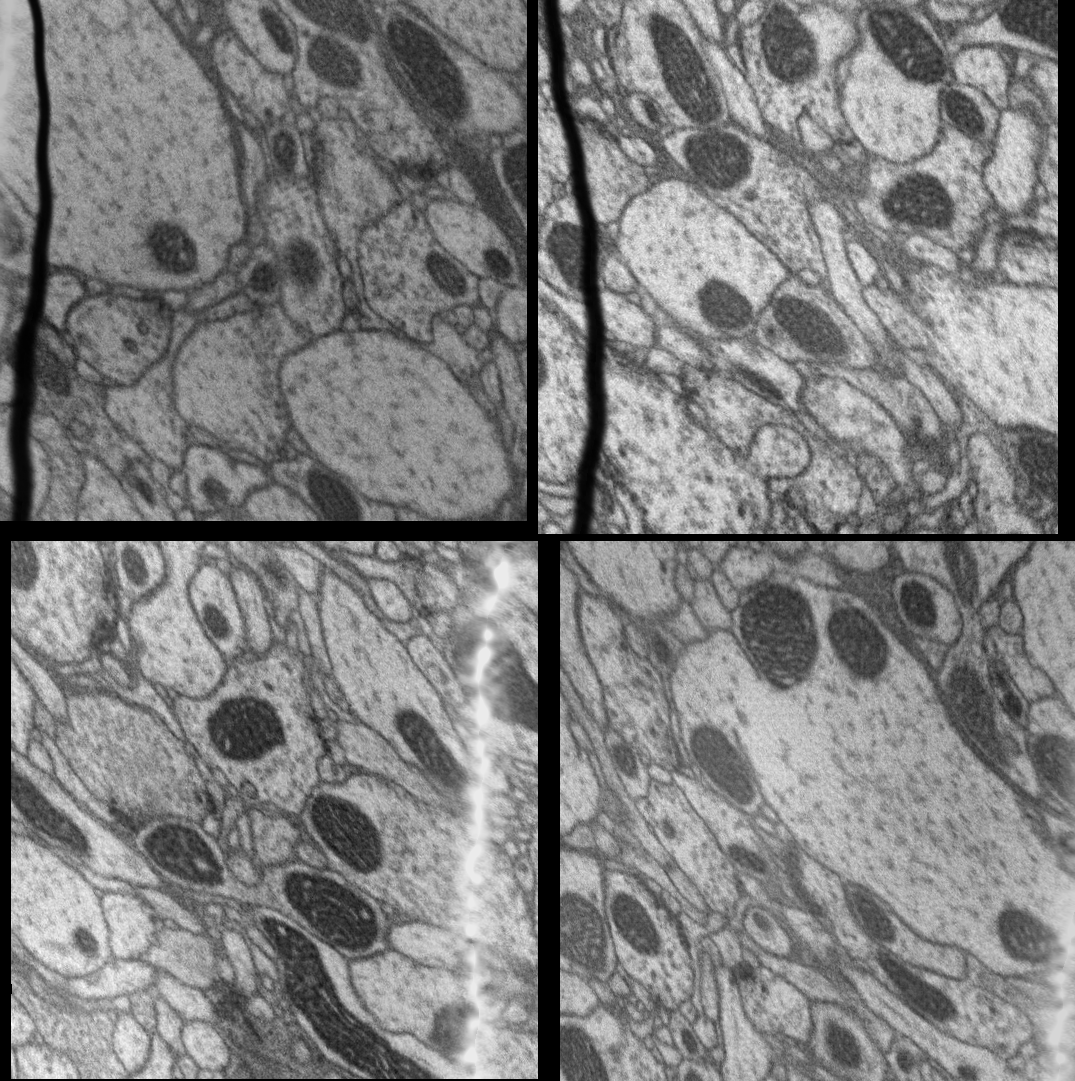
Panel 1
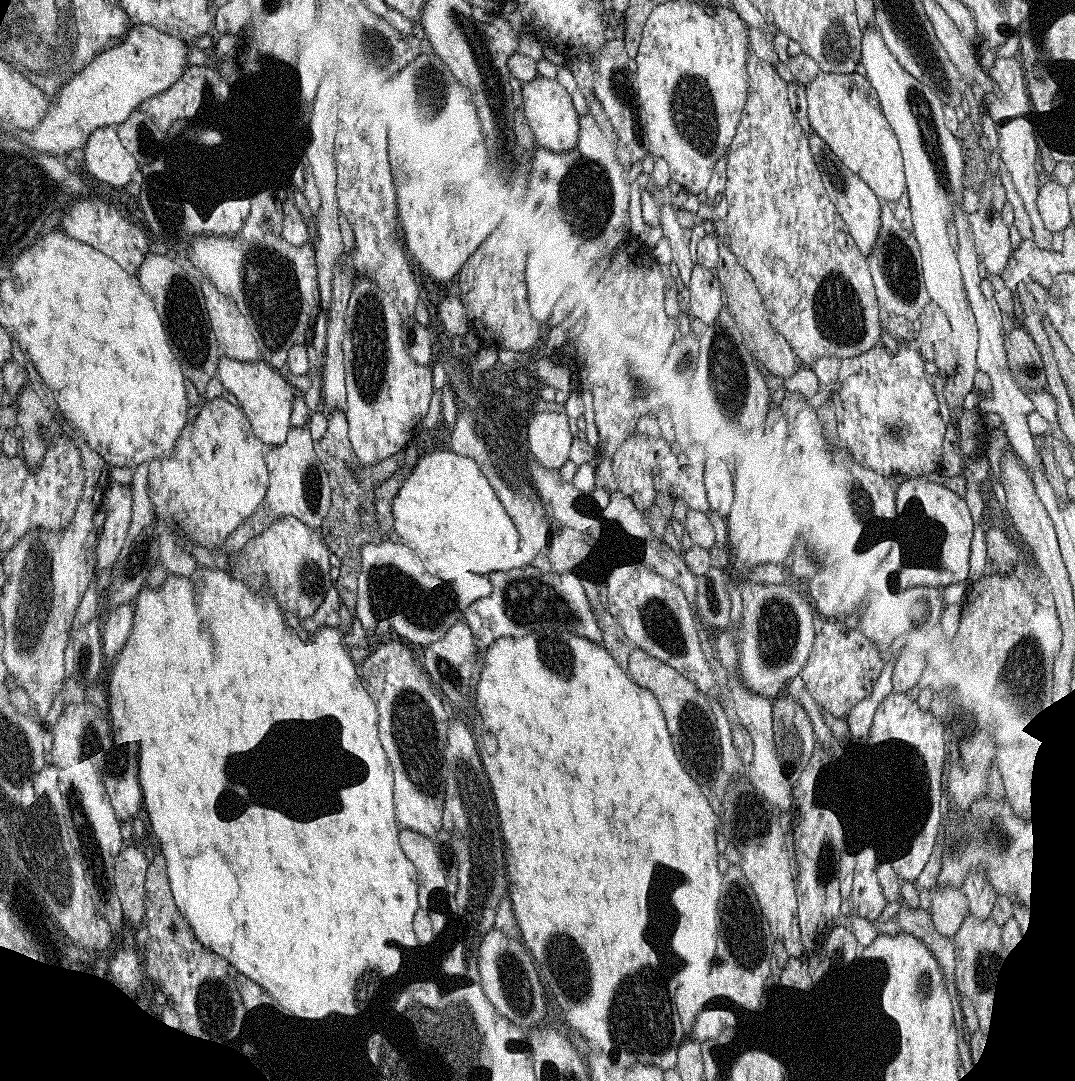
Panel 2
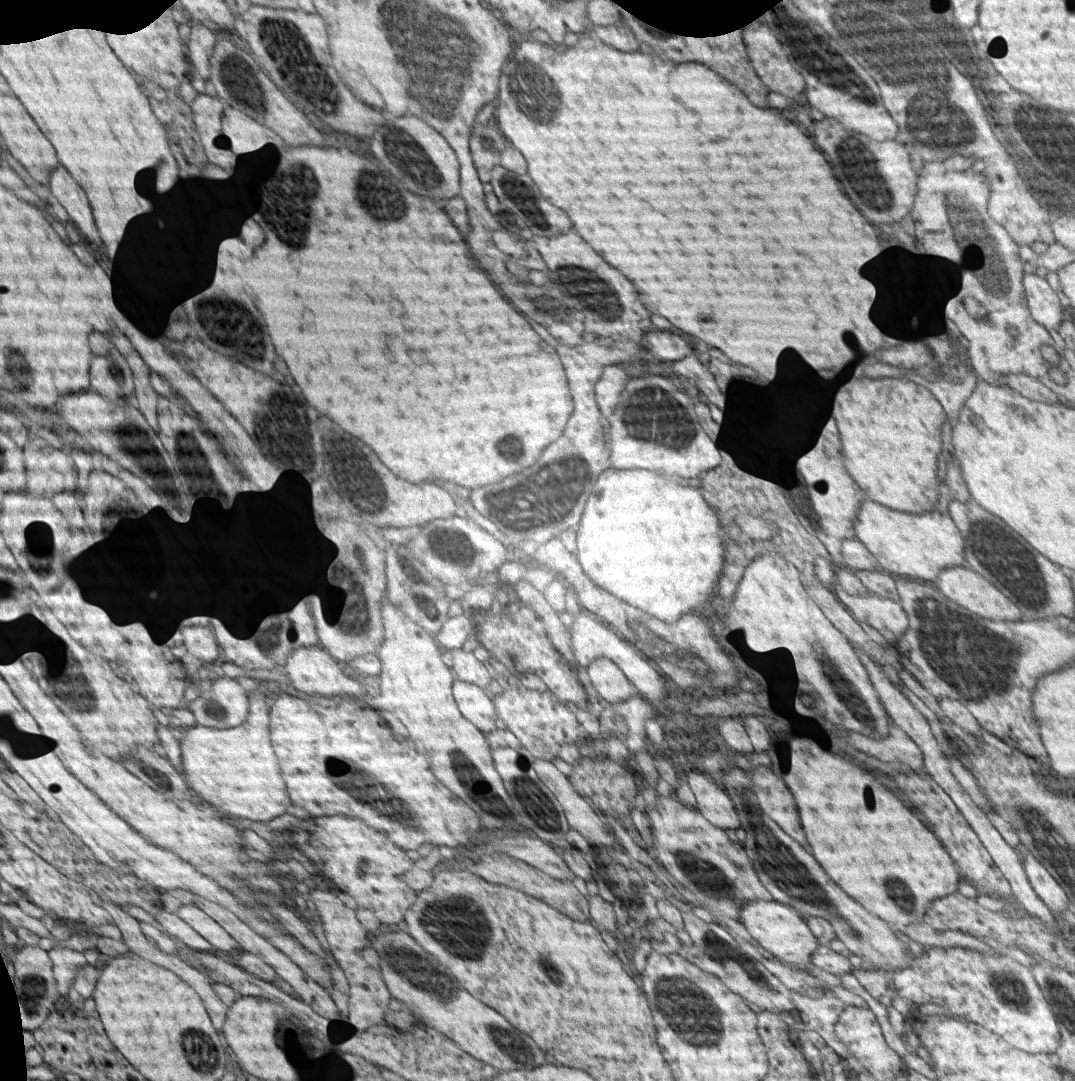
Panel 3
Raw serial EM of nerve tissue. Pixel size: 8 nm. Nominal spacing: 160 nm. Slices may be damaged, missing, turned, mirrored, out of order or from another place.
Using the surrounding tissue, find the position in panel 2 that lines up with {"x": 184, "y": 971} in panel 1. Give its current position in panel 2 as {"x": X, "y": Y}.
{"x": 1067, "y": 270}

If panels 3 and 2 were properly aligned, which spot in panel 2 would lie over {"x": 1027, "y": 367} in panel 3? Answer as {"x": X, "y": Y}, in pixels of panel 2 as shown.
{"x": 58, "y": 447}

